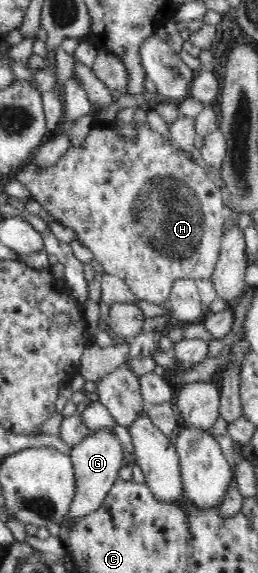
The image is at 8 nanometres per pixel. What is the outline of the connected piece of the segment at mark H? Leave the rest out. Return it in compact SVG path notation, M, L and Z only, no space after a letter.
M148 125L138 127L136 143L126 141L124 135L120 135L114 129L106 129L106 127L90 129L90 133L85 138L86 141L83 141L84 145L82 147L66 147L64 155L56 163L45 168L38 168L34 162L28 161L26 165L16 171L16 179L30 191L32 199L38 201L42 205L42 209L48 211L55 221L61 223L64 227L72 227L78 233L78 240L92 250L93 257L102 265L105 273L122 279L138 300L162 305L169 298L172 285L176 279L210 279L219 258L221 235L223 234L222 226L226 219L231 219L231 214L224 207L224 198L218 184L210 179L208 173L201 166L192 161L187 152L180 150L174 144L170 145L169 140L164 139Z

